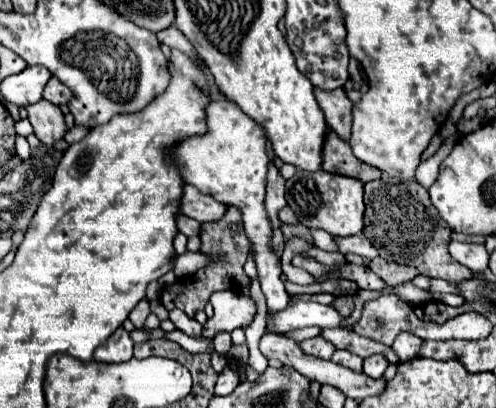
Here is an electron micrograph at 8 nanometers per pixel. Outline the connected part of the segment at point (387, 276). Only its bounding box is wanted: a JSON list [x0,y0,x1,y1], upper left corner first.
[368,258,418,286]

